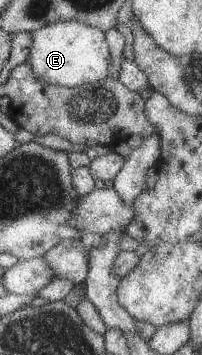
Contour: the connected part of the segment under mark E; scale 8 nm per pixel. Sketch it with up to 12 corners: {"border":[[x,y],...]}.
{"border":[[76,20],[30,32],[36,79],[102,81],[105,32]]}

